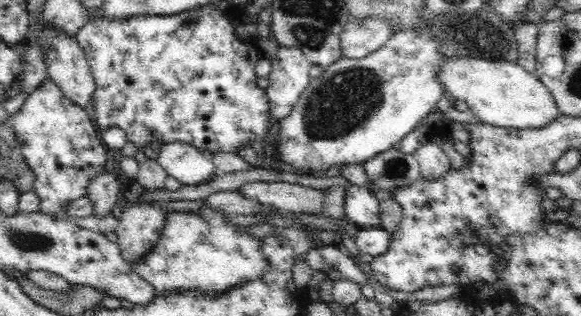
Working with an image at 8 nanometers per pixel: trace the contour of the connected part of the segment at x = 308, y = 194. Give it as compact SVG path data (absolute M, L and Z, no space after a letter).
M247 181L236 192L248 200L294 214L319 214L323 206L323 190L299 183Z

